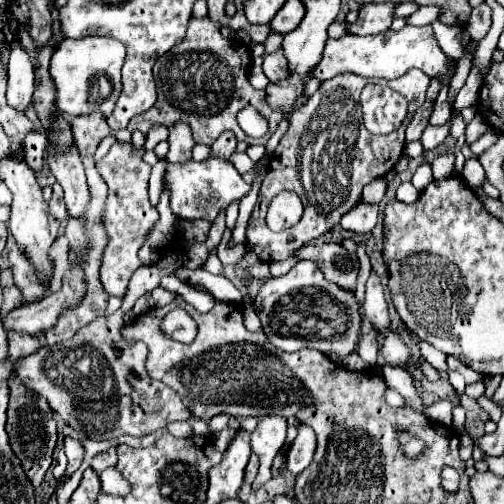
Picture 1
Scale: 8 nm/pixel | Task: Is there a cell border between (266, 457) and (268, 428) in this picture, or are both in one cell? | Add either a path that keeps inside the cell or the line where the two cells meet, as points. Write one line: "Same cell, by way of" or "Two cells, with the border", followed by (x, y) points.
Same cell, by way of (271, 443)

